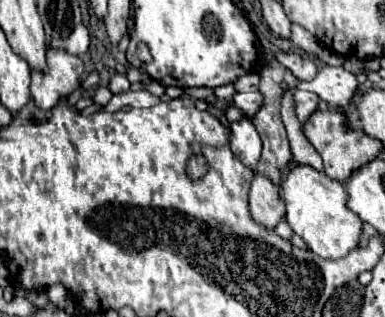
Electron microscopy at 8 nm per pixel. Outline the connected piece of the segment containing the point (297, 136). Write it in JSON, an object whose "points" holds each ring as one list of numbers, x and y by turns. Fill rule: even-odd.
{"points":[[286,72,284,76,284,82,288,84,288,90,284,92,282,96,282,110,280,110,280,116,282,116,282,122,284,122,284,128,288,132,288,140,290,140,290,148,292,148,292,156,298,164,308,164,316,170,324,170,322,168,322,158,320,154,316,152,316,148,310,144,310,140,304,136,304,130,302,130,302,122,296,118,296,104,294,104,294,90,296,90,296,76,292,72]]}

